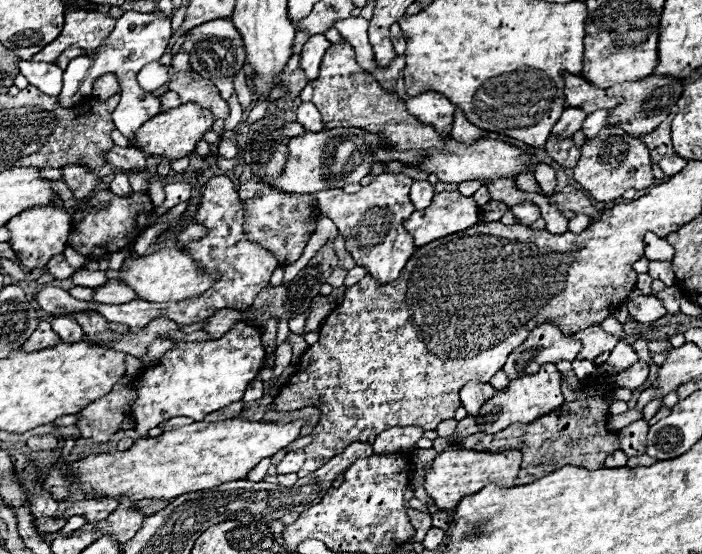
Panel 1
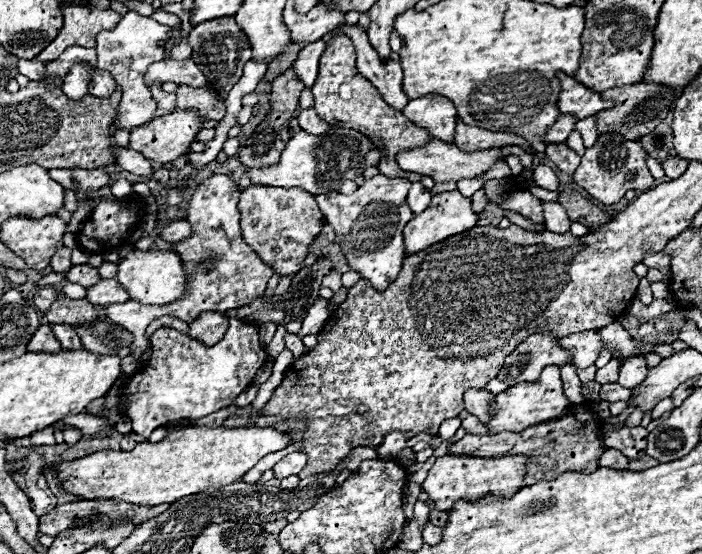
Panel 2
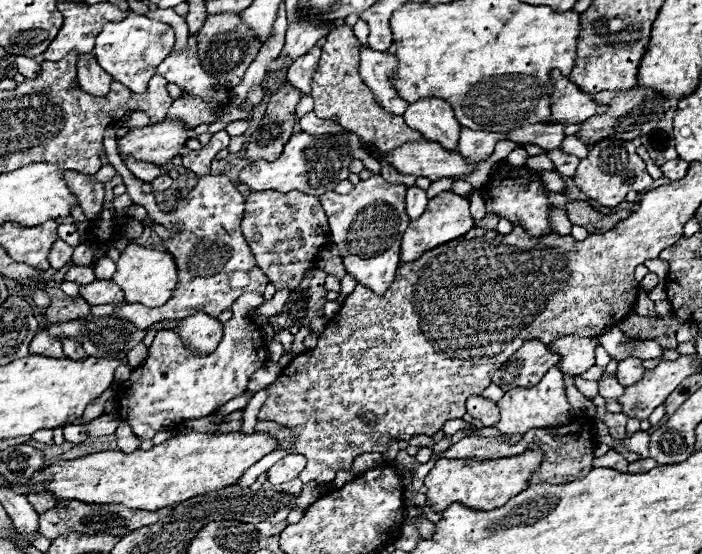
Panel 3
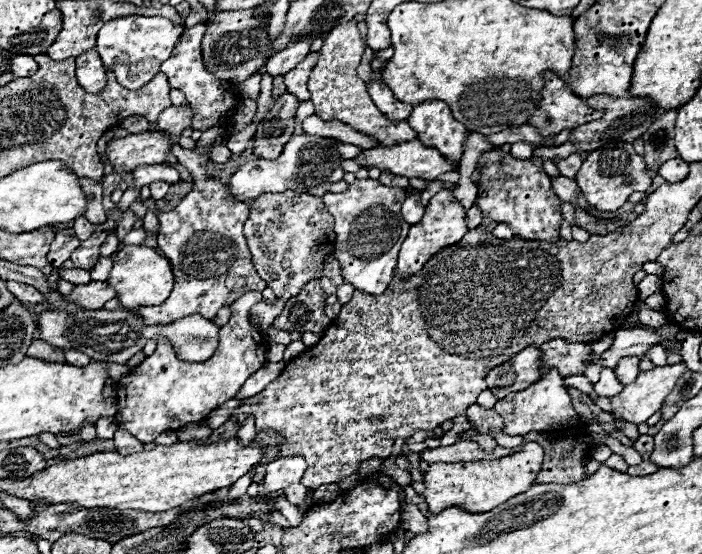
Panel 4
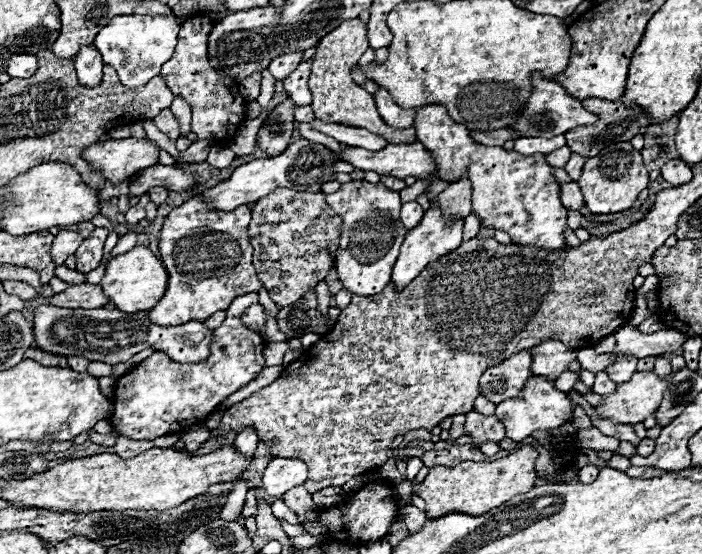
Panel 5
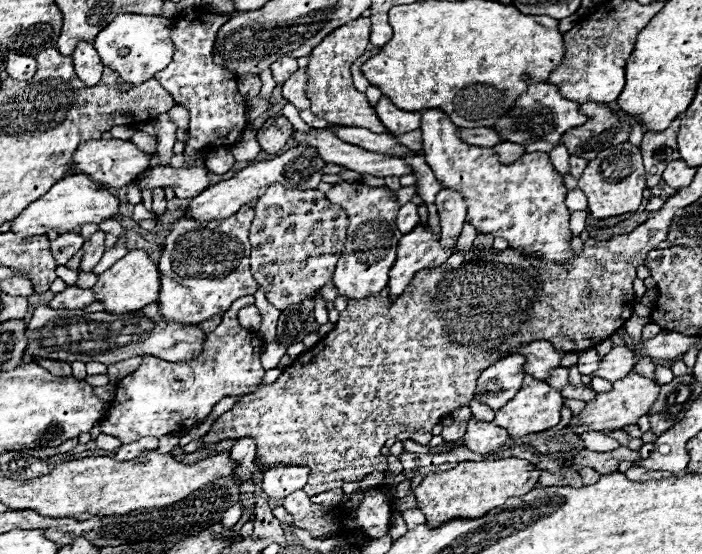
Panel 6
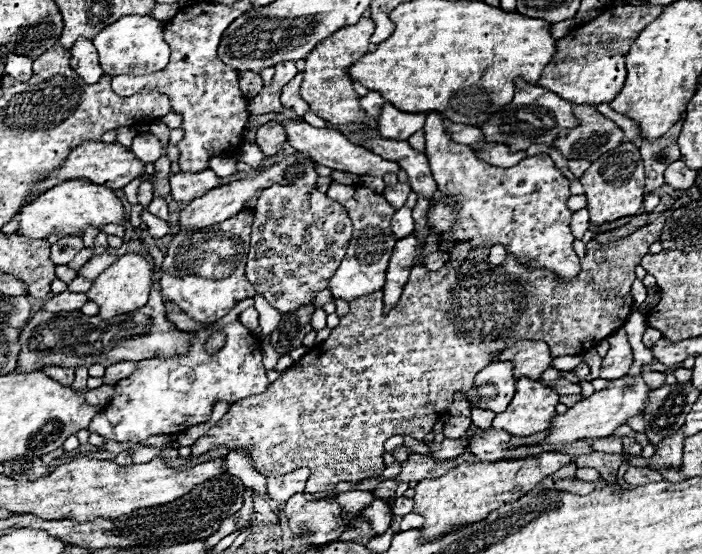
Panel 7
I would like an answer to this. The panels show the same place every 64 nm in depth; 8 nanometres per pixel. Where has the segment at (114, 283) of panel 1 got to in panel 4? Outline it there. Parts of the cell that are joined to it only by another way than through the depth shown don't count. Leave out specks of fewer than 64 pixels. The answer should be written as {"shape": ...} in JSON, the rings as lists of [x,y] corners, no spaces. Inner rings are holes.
{"shape":[[[90,282],[90,284],[82,284],[76,286],[72,290],[72,294],[64,296],[68,302],[76,302],[80,306],[84,306],[86,310],[98,310],[102,308],[108,300],[116,298],[116,290],[110,288],[106,282]]]}

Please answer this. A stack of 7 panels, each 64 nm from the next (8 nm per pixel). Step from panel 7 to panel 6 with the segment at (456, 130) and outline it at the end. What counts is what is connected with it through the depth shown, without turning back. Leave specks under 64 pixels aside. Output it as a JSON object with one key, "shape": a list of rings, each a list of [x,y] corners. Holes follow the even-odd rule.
{"shape":[[[460,128],[460,136],[464,142],[474,146],[496,146],[502,142],[500,134],[492,128]]]}

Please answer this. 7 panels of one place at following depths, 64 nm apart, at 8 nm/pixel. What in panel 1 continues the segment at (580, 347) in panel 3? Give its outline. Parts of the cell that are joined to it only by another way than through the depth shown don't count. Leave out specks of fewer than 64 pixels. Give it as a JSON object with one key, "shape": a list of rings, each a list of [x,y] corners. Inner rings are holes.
{"shape":[[[600,324],[588,326],[586,330],[576,332],[576,338],[582,340],[582,350],[578,352],[578,358],[584,358],[584,360],[594,360],[596,356],[600,356],[606,350],[612,350],[620,342],[616,336],[604,332]]]}

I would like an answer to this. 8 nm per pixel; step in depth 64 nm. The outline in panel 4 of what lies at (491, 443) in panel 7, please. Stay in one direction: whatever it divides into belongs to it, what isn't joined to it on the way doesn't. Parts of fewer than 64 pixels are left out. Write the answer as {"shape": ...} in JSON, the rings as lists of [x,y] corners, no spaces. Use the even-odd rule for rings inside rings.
{"shape":[[[474,402],[472,406],[468,406],[466,416],[468,416],[470,422],[474,424],[472,428],[478,430],[478,432],[486,432],[486,434],[502,432],[502,418],[496,414],[494,408],[488,410],[488,408],[480,406],[478,402]]]}

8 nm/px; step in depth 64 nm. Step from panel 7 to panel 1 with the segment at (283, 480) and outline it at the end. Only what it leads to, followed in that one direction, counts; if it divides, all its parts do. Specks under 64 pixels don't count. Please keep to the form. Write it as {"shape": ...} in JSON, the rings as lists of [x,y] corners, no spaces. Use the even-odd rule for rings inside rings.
{"shape":[[[292,450],[288,452],[282,462],[278,464],[278,474],[290,474],[290,472],[298,472],[304,464],[306,456],[304,456],[304,450]]]}

